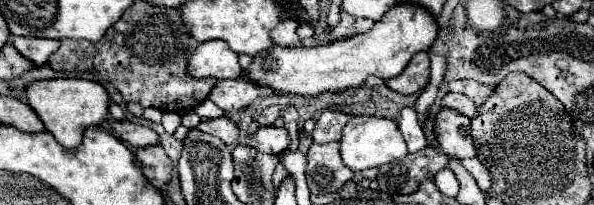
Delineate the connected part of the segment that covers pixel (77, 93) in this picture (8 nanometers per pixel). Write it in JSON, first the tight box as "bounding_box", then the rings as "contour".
{"bounding_box":[27,79,111,149],"contour":[[[87,79],[37,81],[27,87],[27,99],[47,131],[53,133],[53,137],[67,149],[79,147],[87,127],[99,127],[103,121],[107,121],[107,107],[111,101],[107,89],[101,83]]]}

